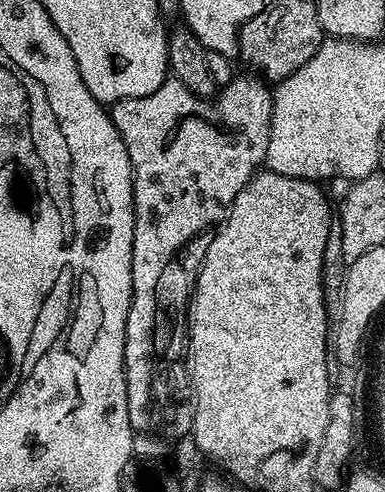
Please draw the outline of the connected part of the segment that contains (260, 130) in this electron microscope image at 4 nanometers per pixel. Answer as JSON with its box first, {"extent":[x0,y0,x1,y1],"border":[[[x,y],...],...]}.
{"extent":[109,73,274,432],"border":[[[239,73],[227,86],[221,87],[211,98],[201,98],[199,94],[194,94],[180,80],[173,76],[167,77],[156,92],[148,92],[148,96],[136,96],[135,98],[125,98],[113,103],[109,107],[112,124],[116,124],[116,132],[120,132],[120,140],[124,140],[124,148],[128,148],[128,160],[132,164],[134,173],[134,235],[132,236],[132,304],[128,312],[128,324],[124,326],[124,372],[126,373],[126,387],[128,388],[128,420],[135,432],[153,431],[156,422],[149,416],[149,401],[153,398],[150,395],[150,381],[156,377],[154,361],[158,358],[159,338],[157,336],[157,325],[154,320],[156,309],[153,305],[153,289],[164,282],[167,277],[166,265],[181,252],[182,246],[186,246],[197,234],[202,234],[206,229],[217,227],[230,212],[230,205],[240,196],[240,192],[247,186],[254,175],[263,169],[266,153],[268,152],[268,140],[272,136],[272,108],[274,107],[274,95],[271,87],[267,85],[261,77],[253,73]]]}

